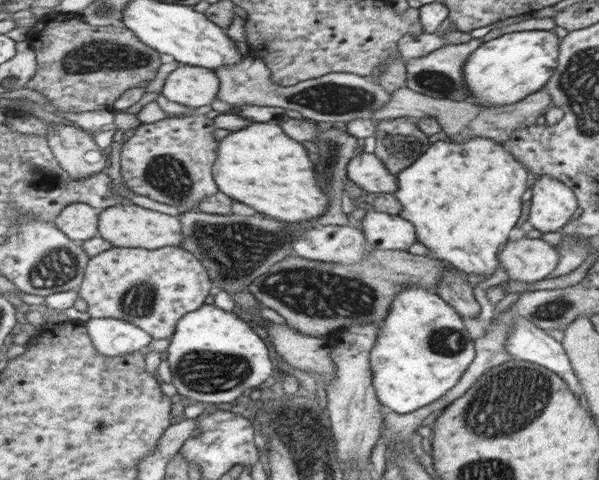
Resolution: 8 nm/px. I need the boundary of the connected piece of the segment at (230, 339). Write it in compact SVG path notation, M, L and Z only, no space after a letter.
M203 304L191 311L191 315L179 323L179 331L174 332L166 349L170 383L181 397L190 401L229 404L245 389L263 383L271 373L263 341L231 311L227 313L213 304Z

